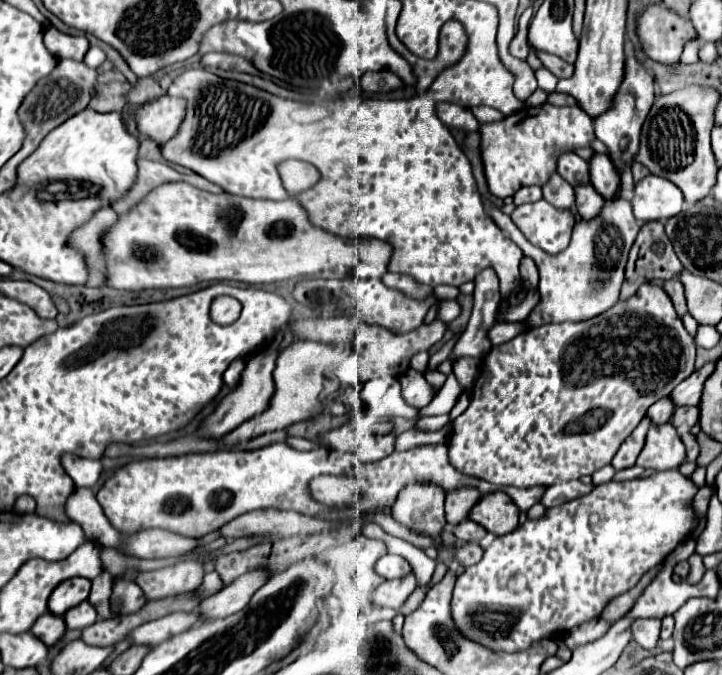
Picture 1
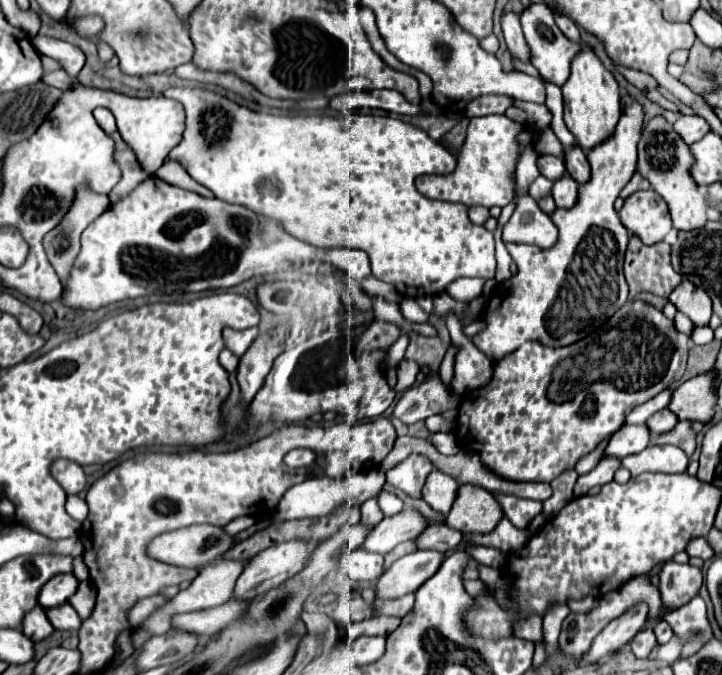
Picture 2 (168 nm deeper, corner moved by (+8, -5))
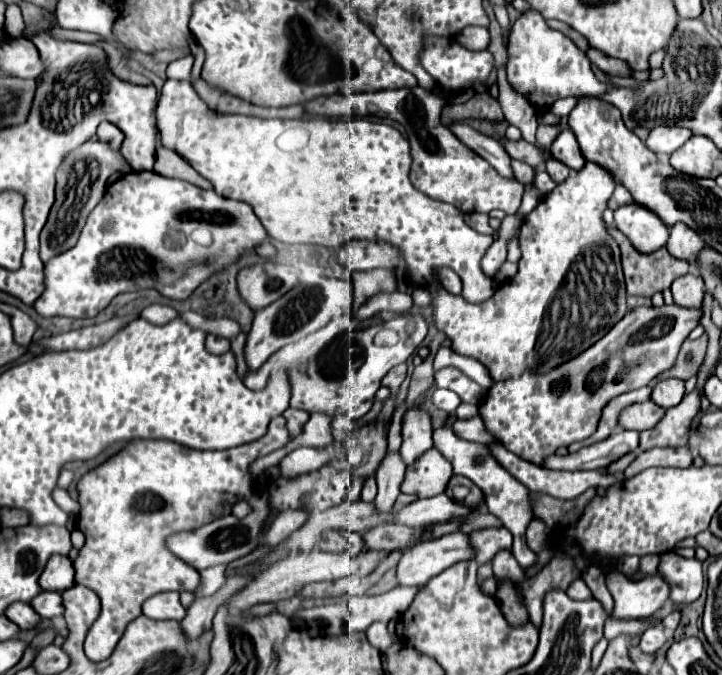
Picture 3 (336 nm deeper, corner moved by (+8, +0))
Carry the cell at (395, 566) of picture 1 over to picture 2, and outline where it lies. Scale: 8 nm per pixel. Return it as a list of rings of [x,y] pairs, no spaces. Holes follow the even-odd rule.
[[[357,547],[339,557],[339,569],[353,581],[377,581],[383,573],[383,555]]]

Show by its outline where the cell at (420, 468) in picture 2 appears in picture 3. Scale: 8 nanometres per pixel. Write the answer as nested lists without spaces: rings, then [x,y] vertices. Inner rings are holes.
[[[411,410],[409,414],[405,414],[403,418],[403,444],[401,444],[401,458],[405,462],[405,466],[411,466],[411,462],[415,462],[415,458],[423,456],[431,446],[431,418],[427,416],[427,412],[423,410]]]

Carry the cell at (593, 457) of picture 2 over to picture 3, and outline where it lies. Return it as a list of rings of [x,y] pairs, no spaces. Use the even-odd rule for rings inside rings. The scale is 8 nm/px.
[[[643,386],[643,388],[639,388],[639,390],[631,390],[631,392],[625,392],[625,394],[617,396],[617,398],[613,398],[613,400],[605,406],[605,410],[603,410],[603,416],[601,416],[601,422],[599,422],[597,432],[595,432],[591,438],[583,440],[583,442],[571,444],[571,446],[568,447],[568,452],[577,452],[577,450],[583,448],[583,446],[589,446],[599,442],[599,440],[605,440],[609,434],[613,434],[613,432],[619,428],[619,414],[621,414],[621,410],[625,410],[625,408],[631,406],[631,404],[639,404],[639,402],[649,400],[649,398],[651,398],[651,390],[653,390],[651,386]]]

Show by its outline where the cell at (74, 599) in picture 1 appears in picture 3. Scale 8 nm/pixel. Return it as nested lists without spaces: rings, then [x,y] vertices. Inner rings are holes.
[[[51,556],[47,562],[39,586],[49,592],[63,592],[75,584],[75,568],[67,556]]]

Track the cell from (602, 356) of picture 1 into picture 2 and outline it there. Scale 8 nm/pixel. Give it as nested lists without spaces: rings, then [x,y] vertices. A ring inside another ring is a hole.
[[[633,301],[623,305],[597,333],[573,343],[571,347],[543,347],[527,343],[515,355],[501,359],[493,367],[493,377],[483,389],[461,397],[457,415],[457,439],[463,449],[477,451],[497,475],[511,481],[551,483],[557,475],[573,469],[577,459],[595,449],[607,435],[623,425],[623,415],[639,403],[655,397],[685,371],[689,337],[675,329],[659,309]]]

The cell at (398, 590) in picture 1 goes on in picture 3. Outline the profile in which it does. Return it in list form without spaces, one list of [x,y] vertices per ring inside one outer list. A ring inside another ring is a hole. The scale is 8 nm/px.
[[[451,532],[443,538],[419,542],[405,550],[397,564],[395,576],[401,586],[423,586],[429,578],[467,558],[473,558],[467,534]]]

